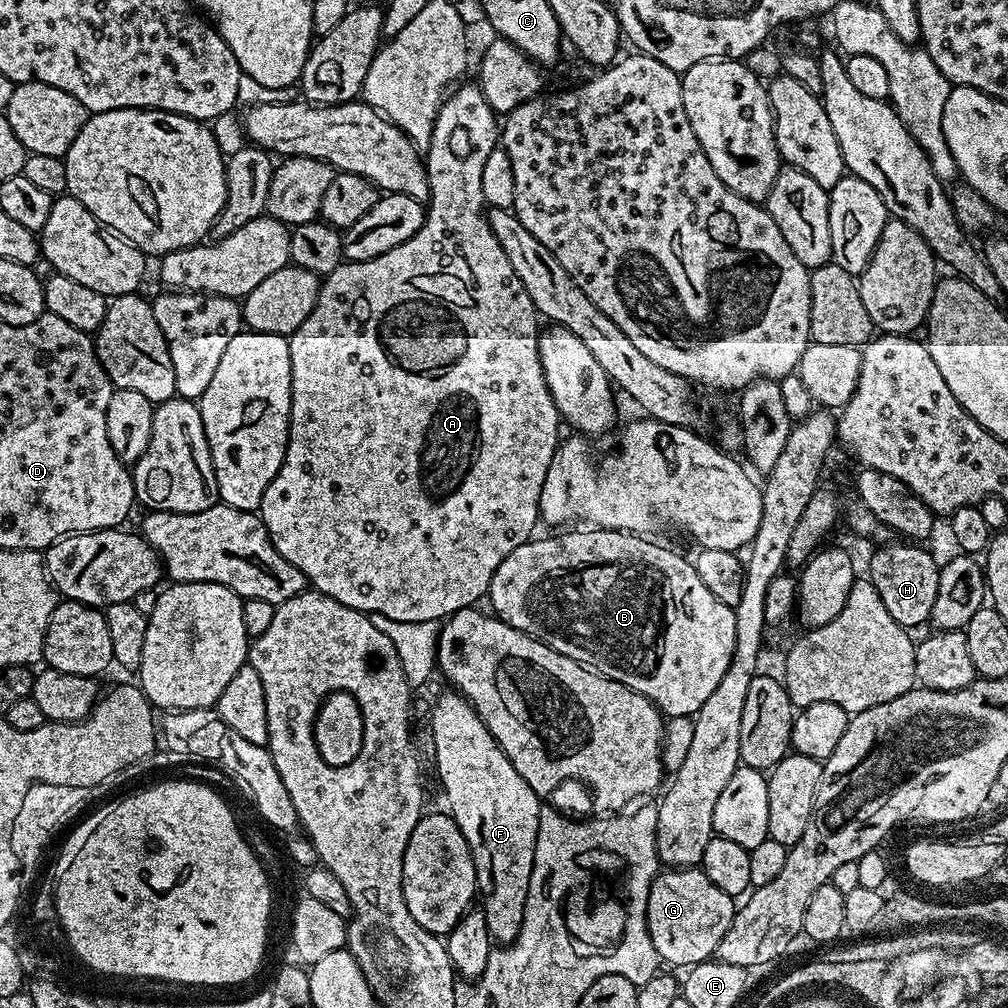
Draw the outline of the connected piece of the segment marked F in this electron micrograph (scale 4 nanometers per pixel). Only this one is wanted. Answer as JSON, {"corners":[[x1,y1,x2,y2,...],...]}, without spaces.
{"corners":[[455,690,438,697,432,708,432,744,436,747,436,772,448,799,447,811,462,830,474,858,488,932,497,945,507,946,520,933,526,910,541,797,526,786,526,778,514,770,482,718]]}

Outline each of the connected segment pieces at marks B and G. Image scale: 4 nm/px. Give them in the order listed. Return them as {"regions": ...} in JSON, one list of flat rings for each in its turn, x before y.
{"regions":[[[592,528,591,530,564,530,561,536,548,536,545,540,533,538,528,543,518,546,494,570,494,578,488,587,487,603,492,603,491,611,499,619,506,621,514,630,524,632,528,636,540,640,546,646,558,650,558,654,566,654,566,658,574,658,591,666,595,671,608,676,611,680,625,684,630,690,642,694,652,701,665,717,690,716,695,717,696,711,710,698,710,694,722,682,728,672,730,660,734,654,734,626,736,614,733,605,722,602,710,594,706,582,698,578,698,570,691,559,679,556,660,544,655,544,652,538,645,538,631,532,616,532,613,528]],[[673,868,657,875,648,895,648,933,661,961,691,966,715,957,718,942,726,938,730,922,734,922,737,901,726,890,718,890,704,869]]]}

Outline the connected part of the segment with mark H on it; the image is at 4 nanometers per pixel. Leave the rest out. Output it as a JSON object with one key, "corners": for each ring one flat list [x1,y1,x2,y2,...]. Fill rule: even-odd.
{"corners":[[884,542,868,560,867,579,871,580,882,606,890,610,890,618,903,628,915,630,919,624,927,625,937,597,941,565,935,558,916,542]]}

